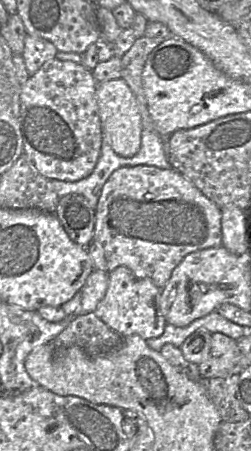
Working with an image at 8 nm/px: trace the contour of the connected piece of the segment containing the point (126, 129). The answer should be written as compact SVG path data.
M122 78L99 82L96 95L103 138L108 140L118 155L123 157L135 155L141 147L143 126L136 98L128 84Z

